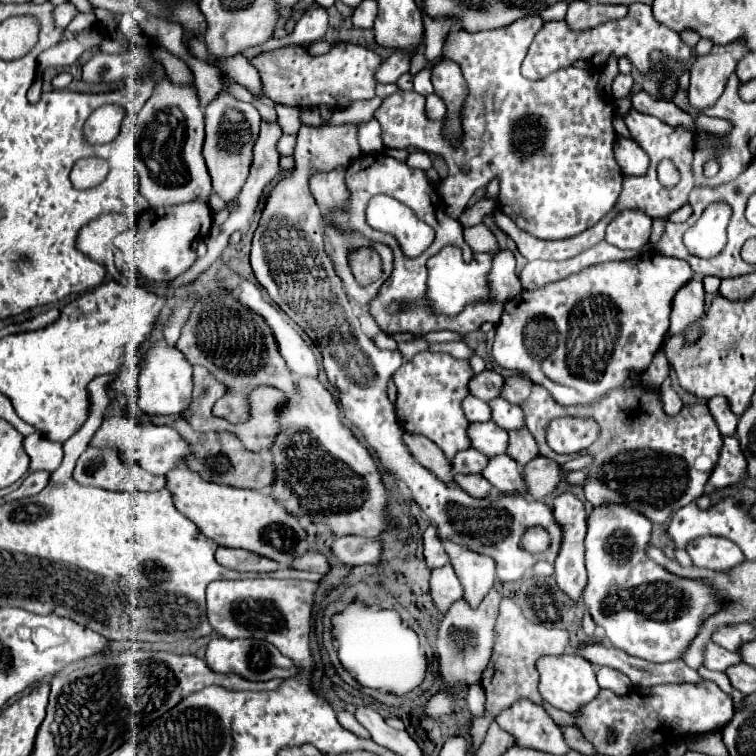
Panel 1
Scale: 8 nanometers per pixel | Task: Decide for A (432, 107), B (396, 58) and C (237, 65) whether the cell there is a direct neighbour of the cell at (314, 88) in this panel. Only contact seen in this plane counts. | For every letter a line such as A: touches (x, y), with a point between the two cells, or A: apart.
A: apart
B: touches (375, 71)
C: touches (258, 75)

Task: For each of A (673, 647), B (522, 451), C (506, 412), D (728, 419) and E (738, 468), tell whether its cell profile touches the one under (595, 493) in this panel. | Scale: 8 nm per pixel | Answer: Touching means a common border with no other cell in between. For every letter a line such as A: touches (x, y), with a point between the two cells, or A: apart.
A: touches (629, 508)
B: touches (534, 439)
C: touches (523, 415)
D: touches (713, 419)
E: touches (716, 462)

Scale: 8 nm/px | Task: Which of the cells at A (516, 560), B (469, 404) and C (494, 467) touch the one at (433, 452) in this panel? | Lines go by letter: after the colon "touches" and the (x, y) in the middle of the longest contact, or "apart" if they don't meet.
A: touches (422, 464)
B: apart
C: apart

